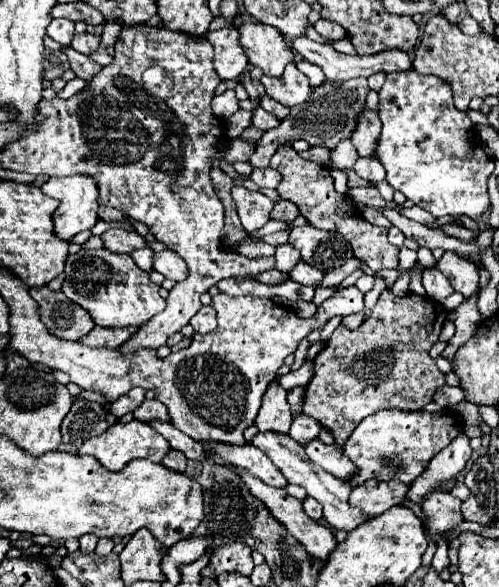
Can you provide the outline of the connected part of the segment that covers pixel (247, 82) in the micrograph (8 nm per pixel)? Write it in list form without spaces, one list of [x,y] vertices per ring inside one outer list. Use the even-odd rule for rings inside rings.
[[[244,71],[244,73],[240,75],[240,83],[242,83],[242,85],[244,85],[244,89],[248,91],[248,95],[250,95],[250,101],[258,105],[258,97],[264,93],[264,85],[262,85],[260,81],[252,79],[248,71]]]

